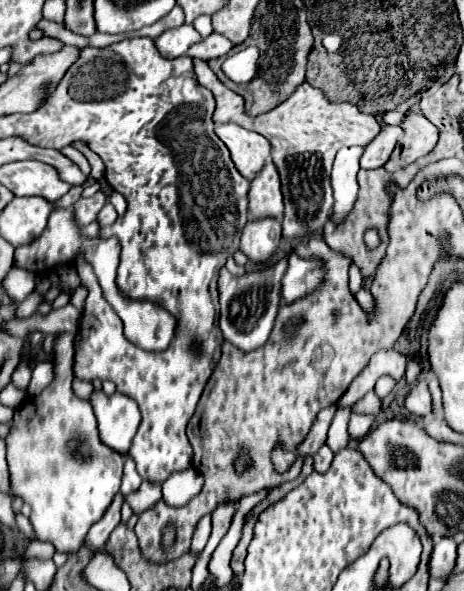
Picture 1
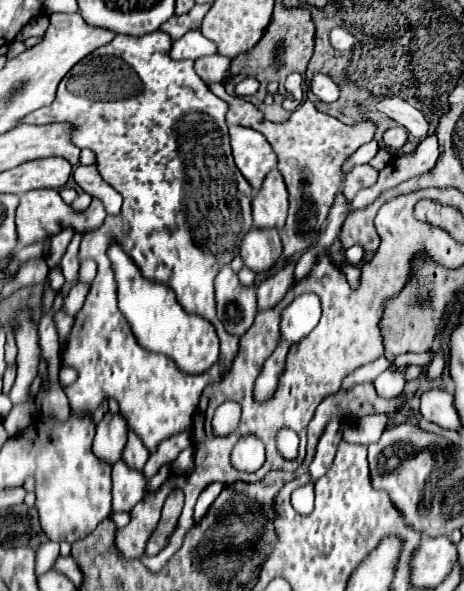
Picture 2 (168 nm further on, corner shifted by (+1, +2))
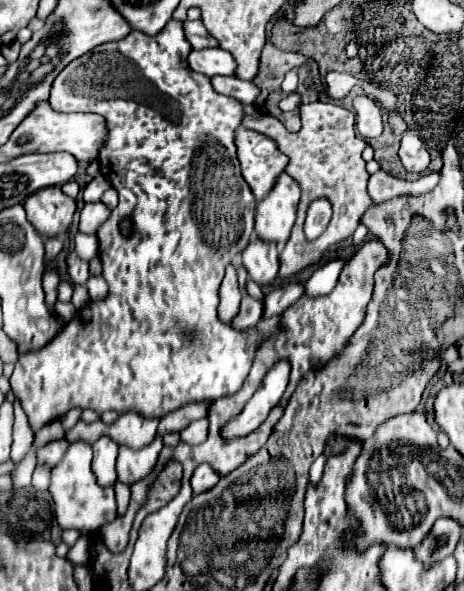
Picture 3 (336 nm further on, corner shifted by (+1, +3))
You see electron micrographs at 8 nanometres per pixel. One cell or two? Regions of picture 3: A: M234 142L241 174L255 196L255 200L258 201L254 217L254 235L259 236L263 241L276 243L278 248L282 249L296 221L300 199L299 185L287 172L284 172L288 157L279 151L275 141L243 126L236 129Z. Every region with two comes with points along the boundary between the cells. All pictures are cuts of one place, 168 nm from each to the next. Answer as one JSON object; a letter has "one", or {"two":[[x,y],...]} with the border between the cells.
{"A":{"two":[[283,172],[277,177],[265,196],[258,202]]}}

